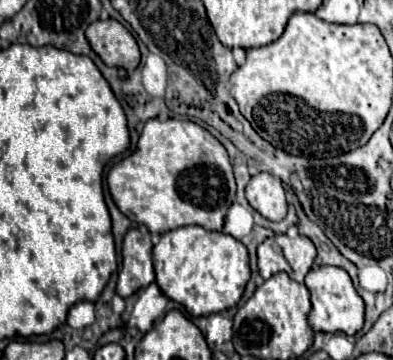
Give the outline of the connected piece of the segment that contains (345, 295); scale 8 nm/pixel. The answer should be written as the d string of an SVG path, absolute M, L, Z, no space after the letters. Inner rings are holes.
M325 265L313 267L305 277L305 285L311 293L311 311L307 315L307 321L315 331L325 331L325 333L343 331L347 335L355 335L363 327L365 305L363 299L357 295L353 281L345 269L325 267Z

